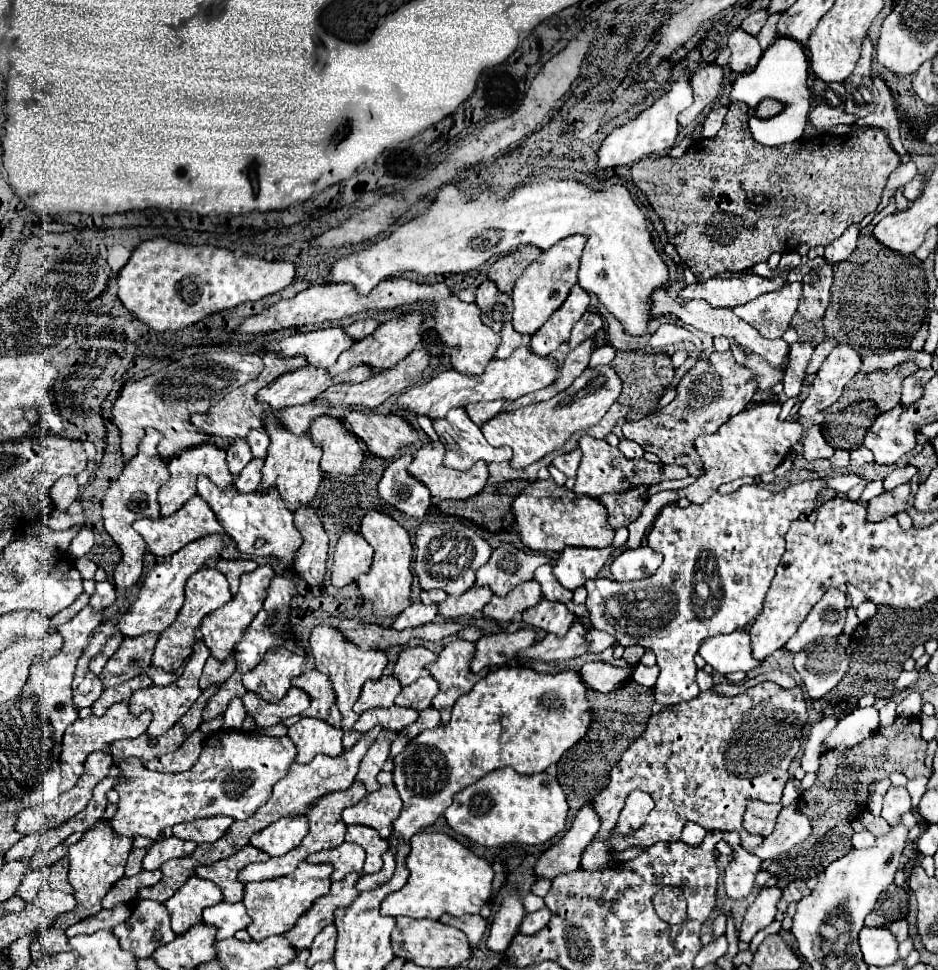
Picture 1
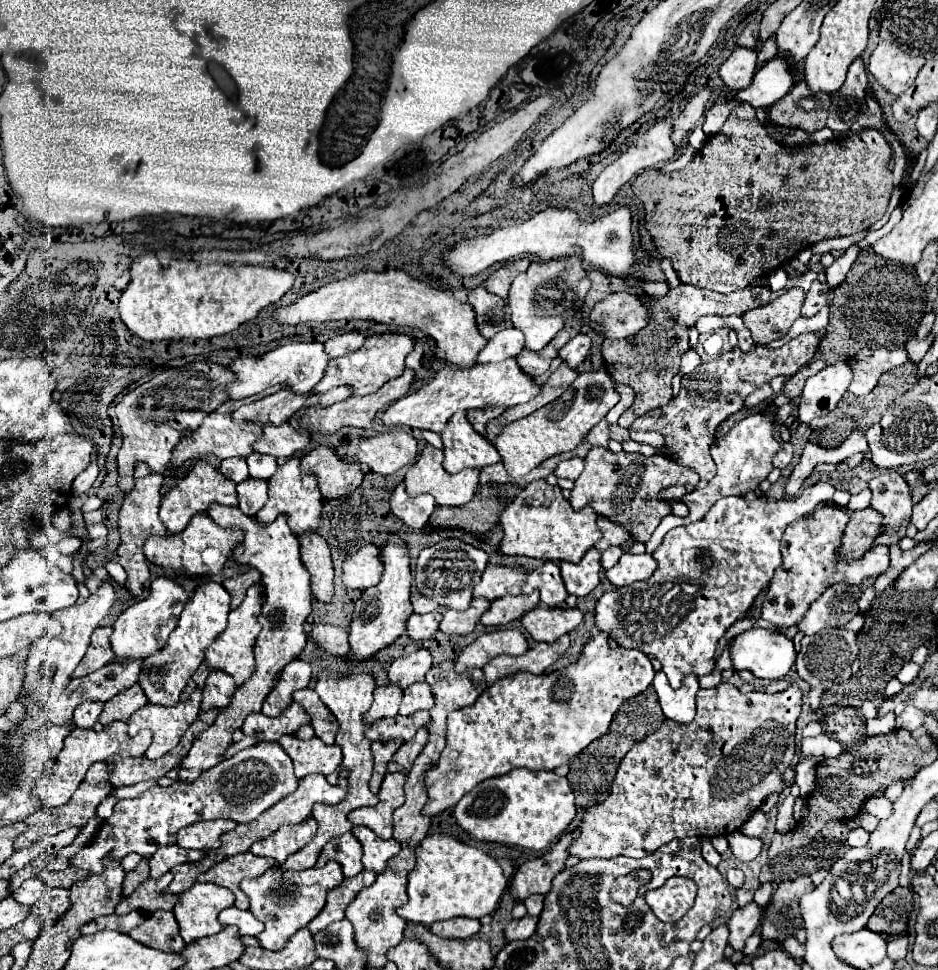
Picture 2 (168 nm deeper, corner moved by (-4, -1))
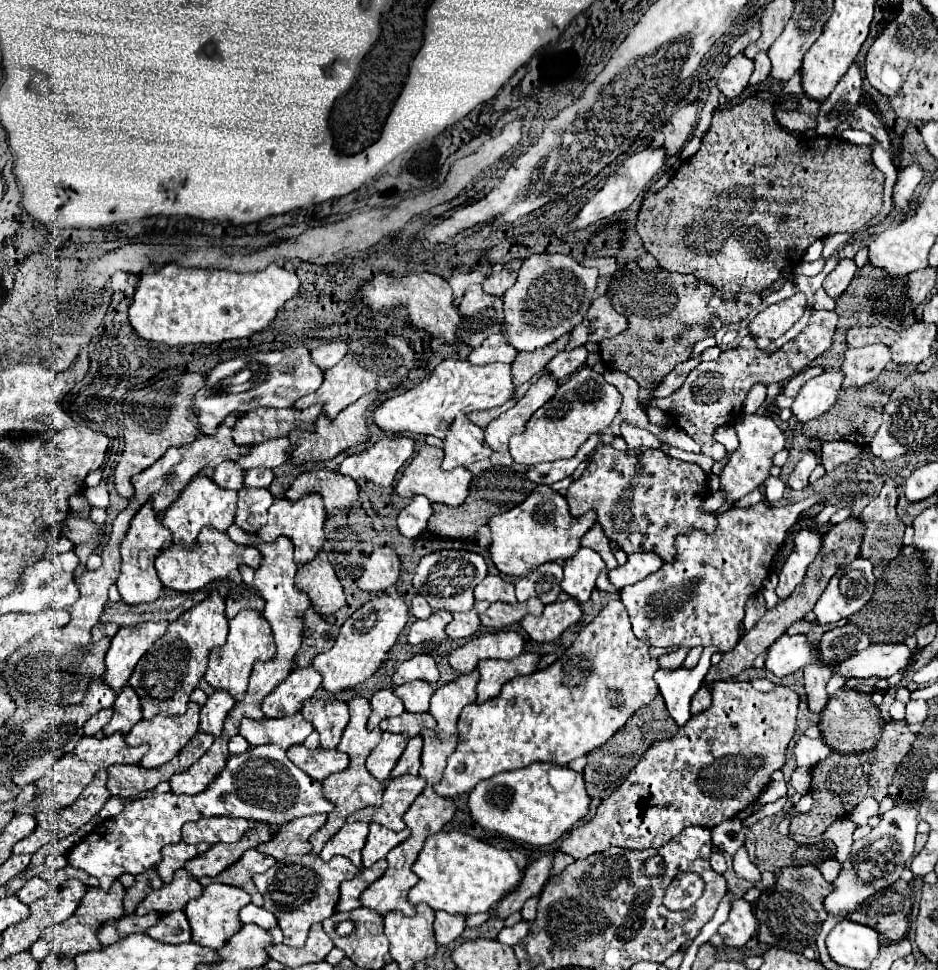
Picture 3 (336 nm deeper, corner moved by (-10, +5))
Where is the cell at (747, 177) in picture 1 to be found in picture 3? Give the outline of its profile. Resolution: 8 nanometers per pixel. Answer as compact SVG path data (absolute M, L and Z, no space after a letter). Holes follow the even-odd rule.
M749 96L741 104L735 104L735 106L725 108L725 110L717 110L713 114L711 128L703 136L703 144L701 144L699 152L681 164L677 174L669 180L669 184L663 190L659 190L657 194L651 194L643 200L641 212L637 216L637 232L639 232L647 252L653 254L657 258L659 266L669 270L669 272L693 274L693 276L705 280L707 284L715 286L721 292L763 292L765 288L769 288L779 278L781 270L795 268L803 260L805 250L815 240L821 240L821 238L825 238L829 234L835 234L835 232L855 234L865 224L869 224L883 208L883 184L885 184L885 176L873 164L871 146L849 144L849 142L845 142L841 138L835 138L835 136L817 136L817 138L807 138L807 140L799 138L799 136L783 130L775 122L773 104L763 102L755 96Z

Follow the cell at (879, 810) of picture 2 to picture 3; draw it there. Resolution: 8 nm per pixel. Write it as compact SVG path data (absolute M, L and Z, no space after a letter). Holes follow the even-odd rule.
M865 798L863 802L859 802L855 806L855 810L851 812L851 820L857 824L857 826L863 826L867 824L867 820L871 816L877 816L879 814L879 802L875 798Z

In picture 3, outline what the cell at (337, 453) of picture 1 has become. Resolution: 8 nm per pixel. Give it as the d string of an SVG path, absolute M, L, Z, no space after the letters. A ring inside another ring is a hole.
M317 466L313 470L303 472L299 478L295 478L295 482L291 484L291 488L285 494L287 494L287 498L297 500L305 492L319 492L325 500L325 510L329 516L335 510L353 506L359 498L359 486L355 480L339 474L337 470L325 468L325 466L321 466L321 468Z

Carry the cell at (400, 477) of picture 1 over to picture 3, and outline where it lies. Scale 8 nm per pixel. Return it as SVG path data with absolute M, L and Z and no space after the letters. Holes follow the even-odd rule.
M423 496L411 498L411 502L397 516L401 534L407 538L417 538L427 528L427 520L431 518L431 514L433 514L433 508L427 498Z

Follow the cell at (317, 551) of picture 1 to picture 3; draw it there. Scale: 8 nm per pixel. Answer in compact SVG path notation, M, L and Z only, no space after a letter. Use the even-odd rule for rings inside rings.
M321 550L311 562L299 564L295 582L299 590L307 592L311 604L321 614L331 614L345 604L345 592L335 576L335 570L327 558L327 552Z

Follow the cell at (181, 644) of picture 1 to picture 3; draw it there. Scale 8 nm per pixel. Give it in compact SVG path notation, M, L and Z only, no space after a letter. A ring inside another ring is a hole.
M209 592L209 596L197 602L191 610L183 612L175 622L171 622L167 634L151 646L151 650L135 666L129 686L139 694L143 706L143 718L153 718L157 714L179 716L187 710L189 696L197 688L199 680L207 670L209 652L215 646L223 646L227 636L227 616L225 598L219 592Z

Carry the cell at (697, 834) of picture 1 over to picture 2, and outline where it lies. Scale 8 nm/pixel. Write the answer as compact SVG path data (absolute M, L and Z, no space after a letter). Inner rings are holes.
M703 840L703 858L709 862L709 864L713 864L713 866L719 866L719 862L721 862L721 854L717 854L715 852L715 848L711 846L711 840Z

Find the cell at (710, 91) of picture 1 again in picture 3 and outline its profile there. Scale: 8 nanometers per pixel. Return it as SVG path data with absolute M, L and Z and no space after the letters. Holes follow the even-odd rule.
M691 102L689 106L675 112L673 118L665 124L665 128L663 128L665 142L663 142L663 146L667 148L667 156L677 154L685 146L685 142L689 140L689 136L695 130L697 118L699 118L699 102Z

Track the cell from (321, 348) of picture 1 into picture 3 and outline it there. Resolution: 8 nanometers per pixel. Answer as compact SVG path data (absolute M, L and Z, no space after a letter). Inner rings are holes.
M305 346L283 348L273 352L257 352L251 356L239 356L221 362L207 376L207 384L199 390L195 400L195 414L199 416L199 428L203 434L213 434L215 428L231 412L249 412L257 406L289 408L301 396L315 392L323 382L323 370L311 362L311 352Z

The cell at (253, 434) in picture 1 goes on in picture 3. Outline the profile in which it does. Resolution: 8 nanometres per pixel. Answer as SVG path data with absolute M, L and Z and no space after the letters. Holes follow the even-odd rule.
M251 468L247 470L247 476L245 476L245 486L269 486L273 482L273 470L265 468Z

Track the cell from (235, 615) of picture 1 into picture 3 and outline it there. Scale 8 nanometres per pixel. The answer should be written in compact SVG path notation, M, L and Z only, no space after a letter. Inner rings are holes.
M241 610L235 618L229 620L229 634L225 646L217 646L211 652L205 680L213 688L229 690L235 700L243 700L255 660L271 660L273 656L275 656L275 642L271 624L263 618L263 614L259 614L259 610Z

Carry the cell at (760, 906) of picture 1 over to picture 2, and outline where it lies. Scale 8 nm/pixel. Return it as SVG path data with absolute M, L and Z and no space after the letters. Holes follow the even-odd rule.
M751 902L745 908L737 908L725 924L729 928L729 946L739 952L743 950L745 940L757 932L757 924L761 924L761 906Z

